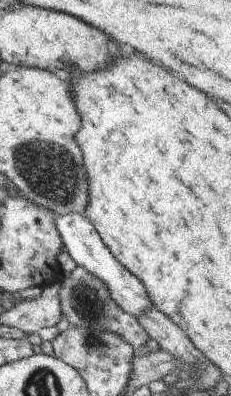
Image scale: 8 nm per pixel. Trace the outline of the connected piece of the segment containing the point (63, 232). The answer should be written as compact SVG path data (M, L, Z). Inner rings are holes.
M68 212L64 215L55 214L56 229L60 236L62 246L66 248L68 255L76 265L86 268L91 274L101 279L109 291L109 296L117 303L117 306L127 314L140 317L147 309L152 306L145 287L137 280L133 274L125 270L109 249L103 244L101 237L97 234L91 221L78 212Z

